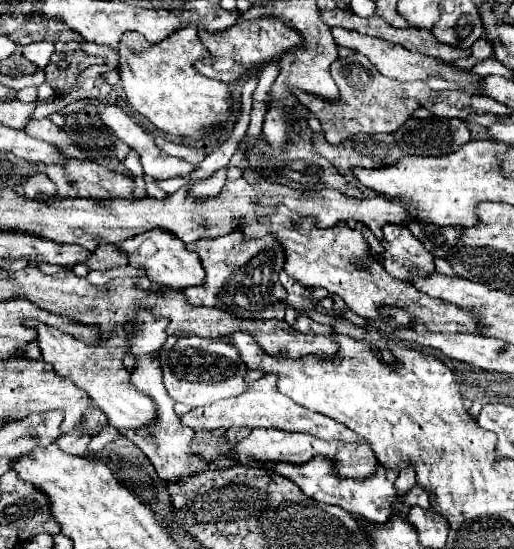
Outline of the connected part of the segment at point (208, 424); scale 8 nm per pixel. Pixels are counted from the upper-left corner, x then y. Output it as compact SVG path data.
M263 374L259 380L251 382L249 388L235 398L219 400L205 408L195 408L181 416L181 424L193 428L193 430L219 430L219 428L233 428L233 426L249 426L249 428L281 428L289 432L309 432L313 436L319 436L323 440L341 440L341 442L359 442L363 444L359 436L355 436L351 430L347 430L343 424L335 422L329 416L317 414L313 410L307 410L299 406L297 402L289 400L289 396L281 396L275 388L277 376Z

